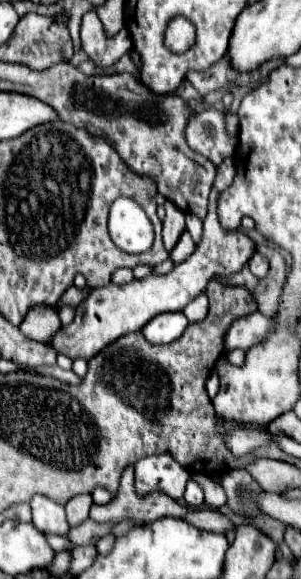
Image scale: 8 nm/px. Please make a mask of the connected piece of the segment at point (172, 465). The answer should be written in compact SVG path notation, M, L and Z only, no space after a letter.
M168 451L140 459L134 465L134 469L136 469L136 489L140 495L154 489L162 489L174 499L180 499L190 479L190 473Z

